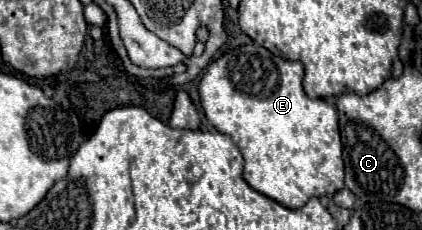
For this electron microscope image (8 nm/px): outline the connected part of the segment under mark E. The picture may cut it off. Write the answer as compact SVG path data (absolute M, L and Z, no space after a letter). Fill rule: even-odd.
M246 44L214 60L200 80L200 102L210 124L228 134L244 156L244 180L260 194L276 200L284 208L298 210L310 198L336 194L344 188L344 160L338 132L336 106L326 100L312 100L302 90L304 66L274 56L260 44Z

